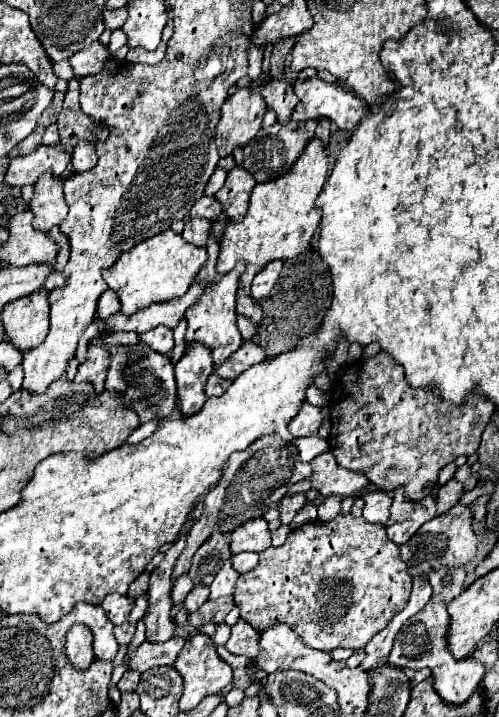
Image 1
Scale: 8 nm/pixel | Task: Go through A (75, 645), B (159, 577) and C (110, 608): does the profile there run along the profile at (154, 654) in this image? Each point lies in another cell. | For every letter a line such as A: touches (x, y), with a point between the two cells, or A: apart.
A: apart
B: touches (161, 641)
C: apart

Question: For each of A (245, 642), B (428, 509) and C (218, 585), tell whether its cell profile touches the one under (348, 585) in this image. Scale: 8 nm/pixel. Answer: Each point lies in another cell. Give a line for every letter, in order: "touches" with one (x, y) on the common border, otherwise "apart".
A: touches (250, 624)
B: touches (388, 537)
C: touches (235, 584)

